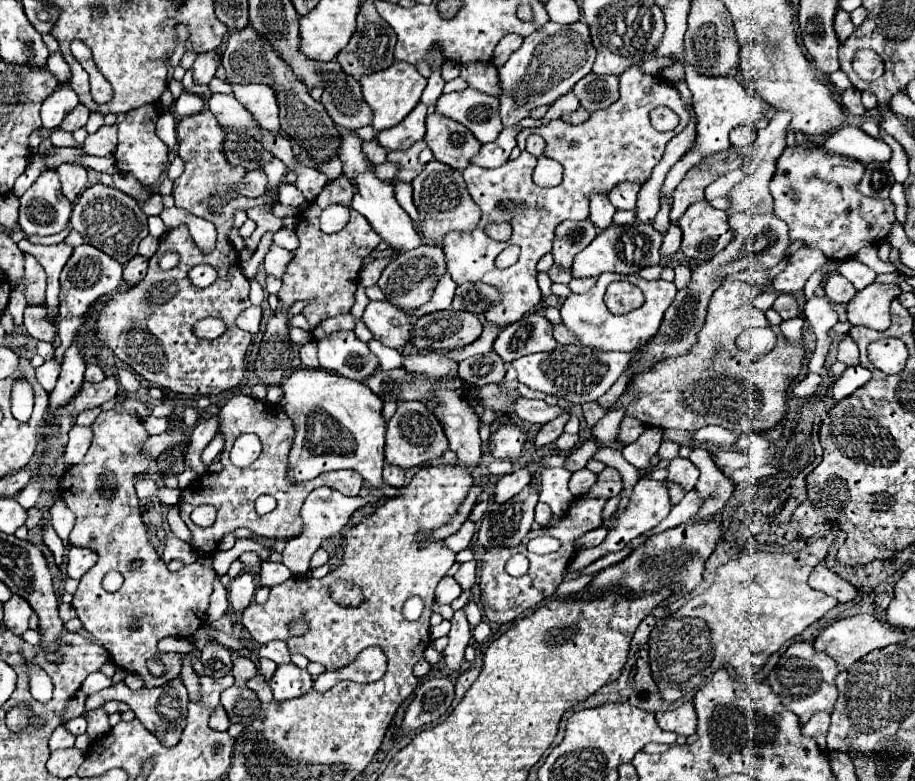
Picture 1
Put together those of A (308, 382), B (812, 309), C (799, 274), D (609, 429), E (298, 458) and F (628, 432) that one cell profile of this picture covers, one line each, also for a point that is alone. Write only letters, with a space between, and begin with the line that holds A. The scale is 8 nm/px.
A E
B
C
D
F

